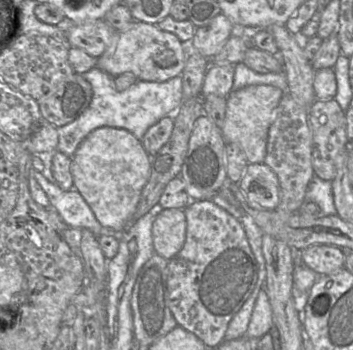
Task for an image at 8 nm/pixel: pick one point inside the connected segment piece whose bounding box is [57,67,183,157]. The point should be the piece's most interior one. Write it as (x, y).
(144, 103)

